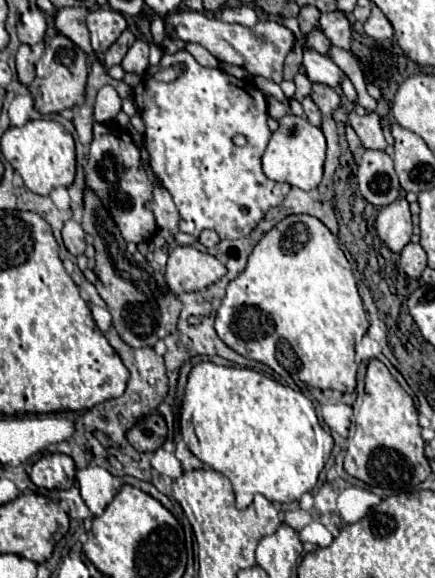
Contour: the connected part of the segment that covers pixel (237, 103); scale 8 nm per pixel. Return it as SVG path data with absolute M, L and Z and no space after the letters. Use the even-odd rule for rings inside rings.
M178 50L176 54L164 54L160 64L152 66L152 72L158 72L176 64L182 66L182 74L176 80L160 82L156 78L148 78L142 82L138 90L134 90L134 98L136 94L138 98L142 98L140 116L144 124L148 114L148 132L144 134L144 142L150 154L150 166L176 202L176 208L180 212L182 232L200 236L202 230L210 228L220 238L230 238L230 240L244 238L258 226L258 222L266 216L270 208L282 204L284 200L280 184L266 178L260 166L260 158L270 140L270 130L266 126L266 120L268 120L266 96L256 86L246 86L222 70L200 66L194 60L194 56L188 54L186 50ZM234 134L244 134L248 138L248 144L244 148L234 146L232 142Z

